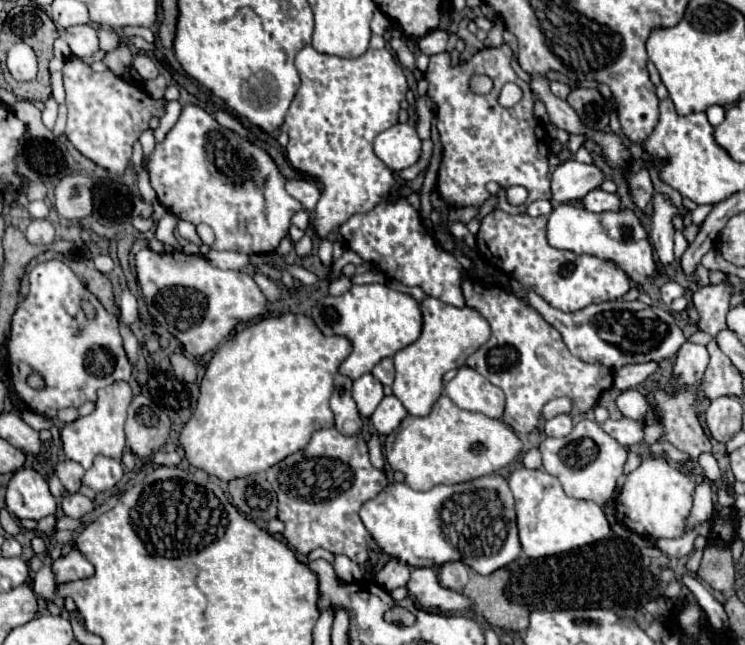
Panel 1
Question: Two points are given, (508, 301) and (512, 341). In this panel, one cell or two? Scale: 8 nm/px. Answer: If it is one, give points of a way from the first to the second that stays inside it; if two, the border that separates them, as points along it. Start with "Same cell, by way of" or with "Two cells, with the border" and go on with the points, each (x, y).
Same cell, by way of (507, 336)

